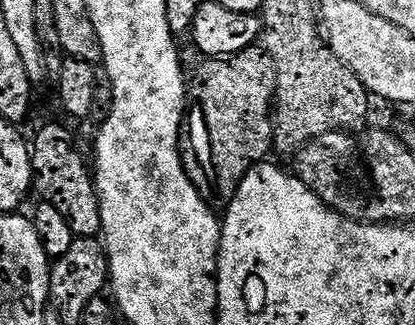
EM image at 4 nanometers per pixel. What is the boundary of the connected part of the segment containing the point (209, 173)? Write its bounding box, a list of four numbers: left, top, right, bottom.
[179,46,275,201]

